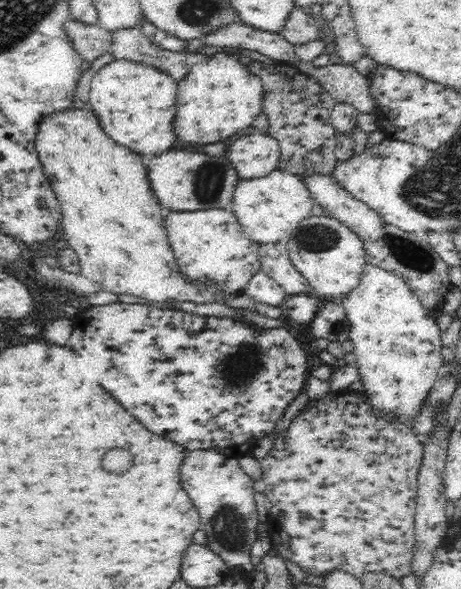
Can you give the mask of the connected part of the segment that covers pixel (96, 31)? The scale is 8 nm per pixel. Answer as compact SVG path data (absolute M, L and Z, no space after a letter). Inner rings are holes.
M77 19L69 20L65 25L72 46L84 61L95 61L111 45L111 31L102 28L98 24L91 25Z

